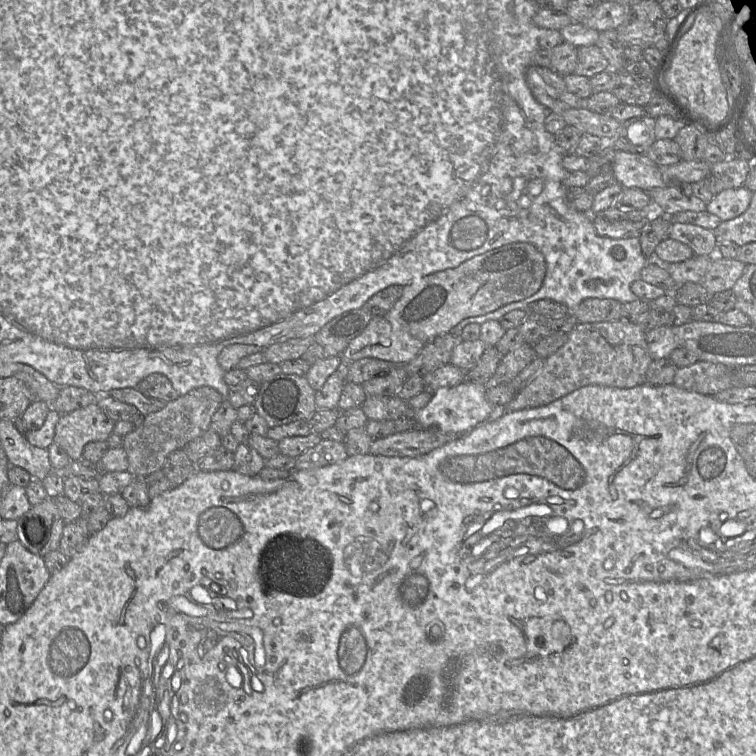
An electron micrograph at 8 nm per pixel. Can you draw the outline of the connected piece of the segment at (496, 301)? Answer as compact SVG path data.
M514 242L474 256L456 268L431 273L418 283L403 287L403 293L387 319L422 342L452 332L464 319L493 312L534 295L546 277L543 254L531 243Z

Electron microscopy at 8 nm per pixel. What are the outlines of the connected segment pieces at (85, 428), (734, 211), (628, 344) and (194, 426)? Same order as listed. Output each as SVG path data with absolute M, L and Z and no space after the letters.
M96 402L62 414L55 427L53 443L60 446L72 461L79 461L84 447L90 442L106 441L115 423Z
M745 186L723 190L707 205L707 212L716 215L722 222L732 220L748 209L752 196L753 192Z
M623 318L611 322L577 324L569 334L568 341L545 360L540 374L503 409L496 412L545 406L589 385L621 389L643 385L646 383L646 372L652 361L646 332L638 324Z
M201 386L168 402L161 410L144 416L142 423L123 437L122 447L128 459L128 471L136 478L146 478L163 468L169 454L183 449L193 439L210 429L215 412L223 401L214 388Z

